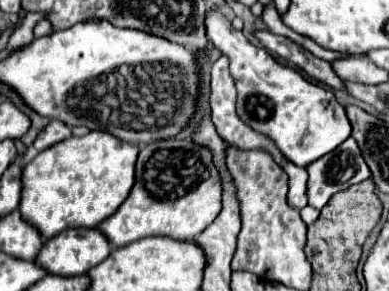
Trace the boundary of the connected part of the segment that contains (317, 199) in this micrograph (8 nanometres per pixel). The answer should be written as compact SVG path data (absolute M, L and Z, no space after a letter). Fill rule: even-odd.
M349 137L335 153L327 153L319 161L307 165L307 199L315 209L323 209L327 201L341 189L361 183L371 177L367 163L361 157L357 141Z

